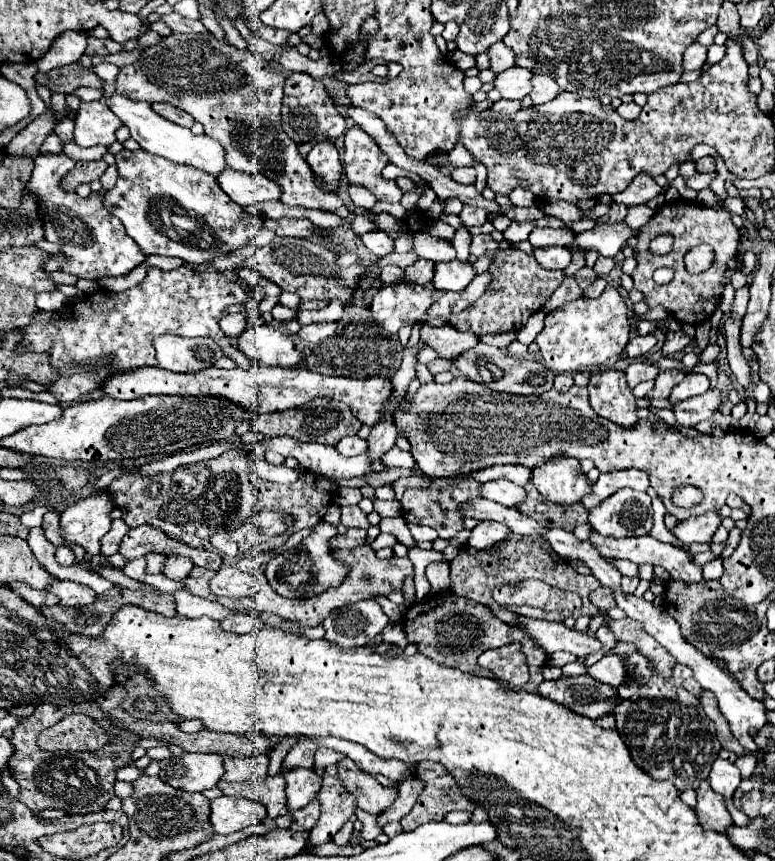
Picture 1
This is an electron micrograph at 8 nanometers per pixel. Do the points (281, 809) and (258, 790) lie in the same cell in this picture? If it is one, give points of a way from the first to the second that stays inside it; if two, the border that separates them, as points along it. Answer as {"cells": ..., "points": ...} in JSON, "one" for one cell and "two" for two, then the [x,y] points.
{"cells":"one","points":[[270,801]]}

